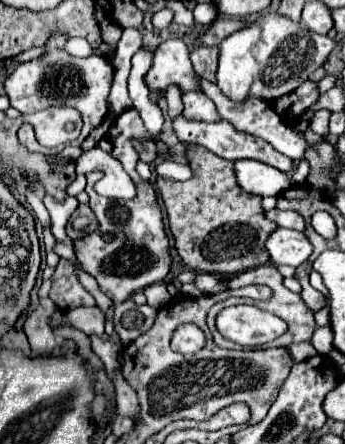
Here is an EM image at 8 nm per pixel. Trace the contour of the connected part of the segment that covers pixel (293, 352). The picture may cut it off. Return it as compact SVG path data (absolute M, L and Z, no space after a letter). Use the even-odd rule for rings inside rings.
M298 343L298 345L288 347L288 357L292 357L294 363L300 363L300 361L314 357L314 355L316 355L316 349L310 343Z

